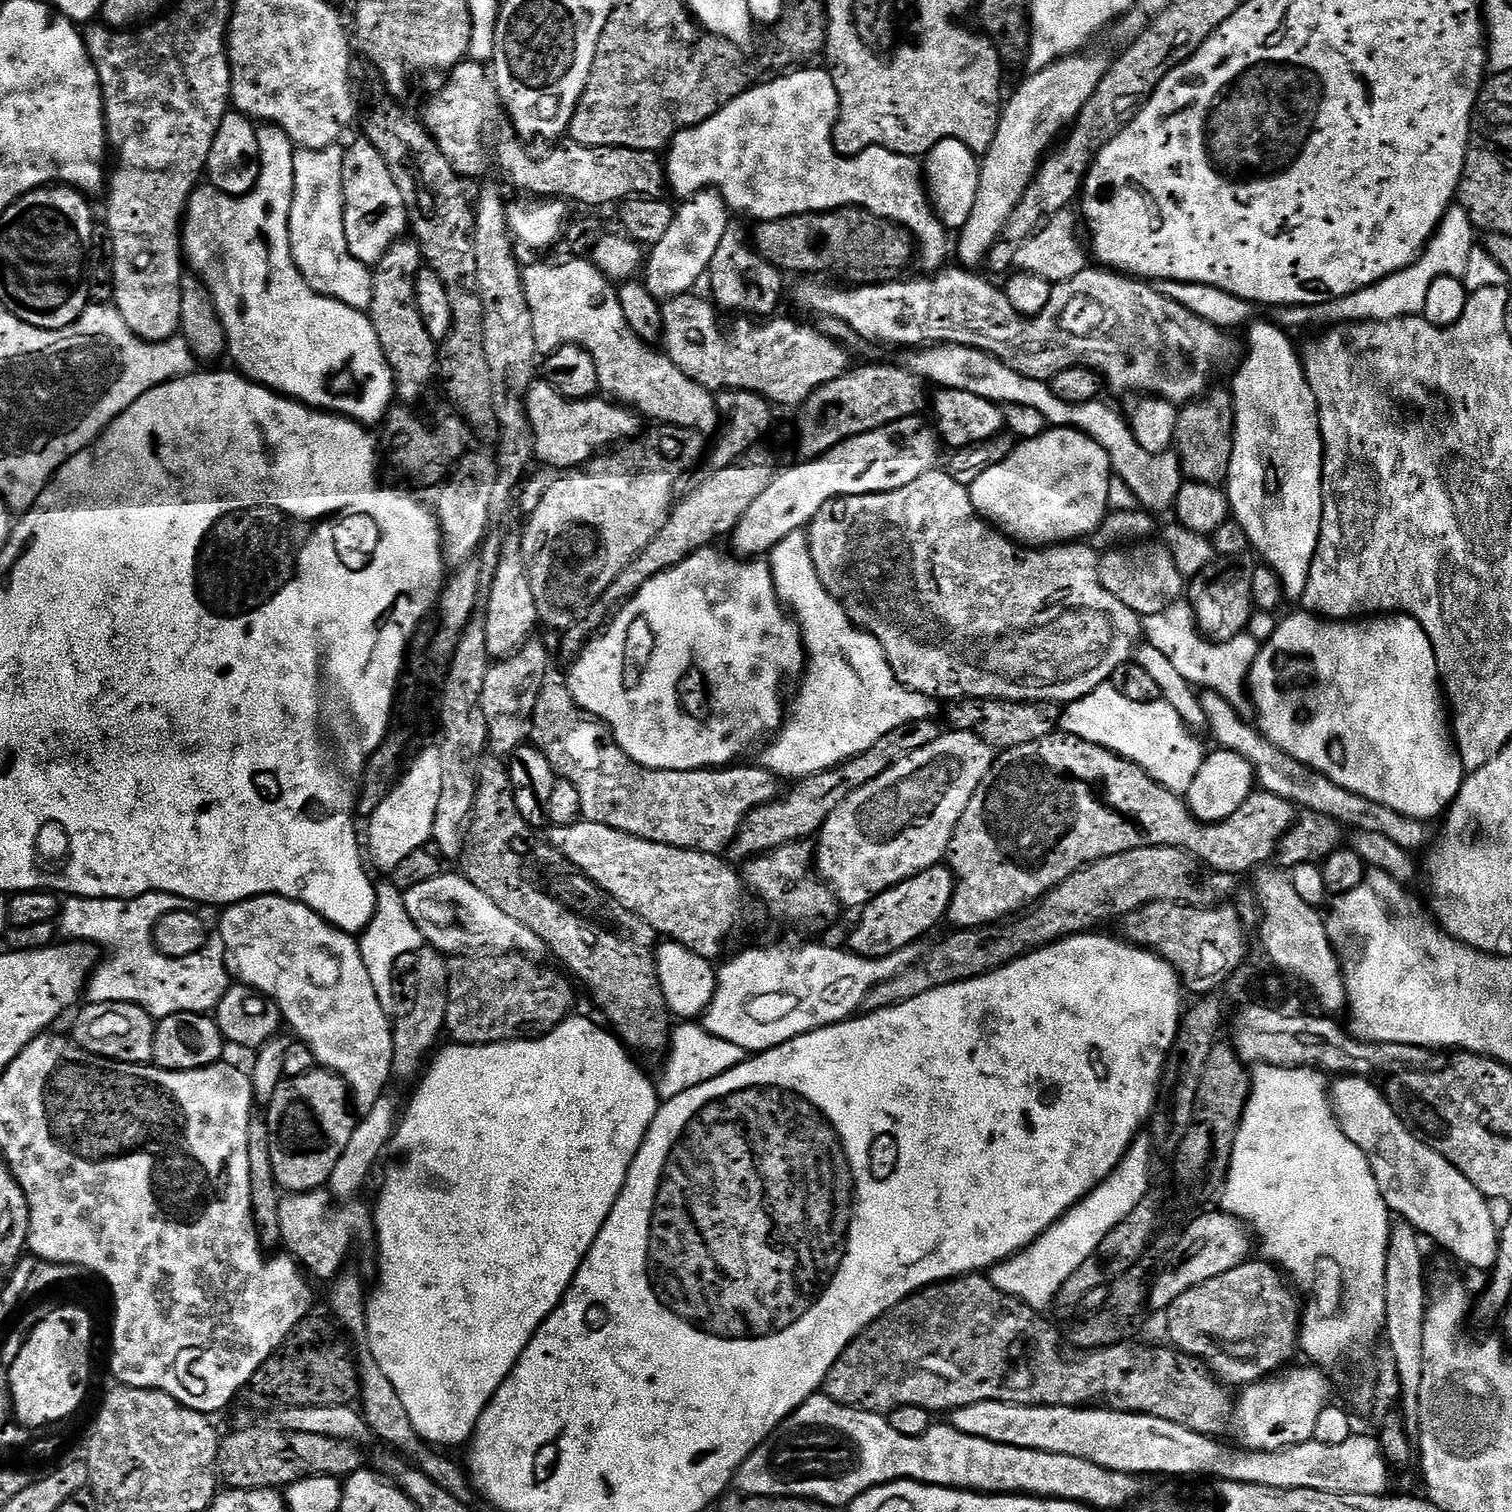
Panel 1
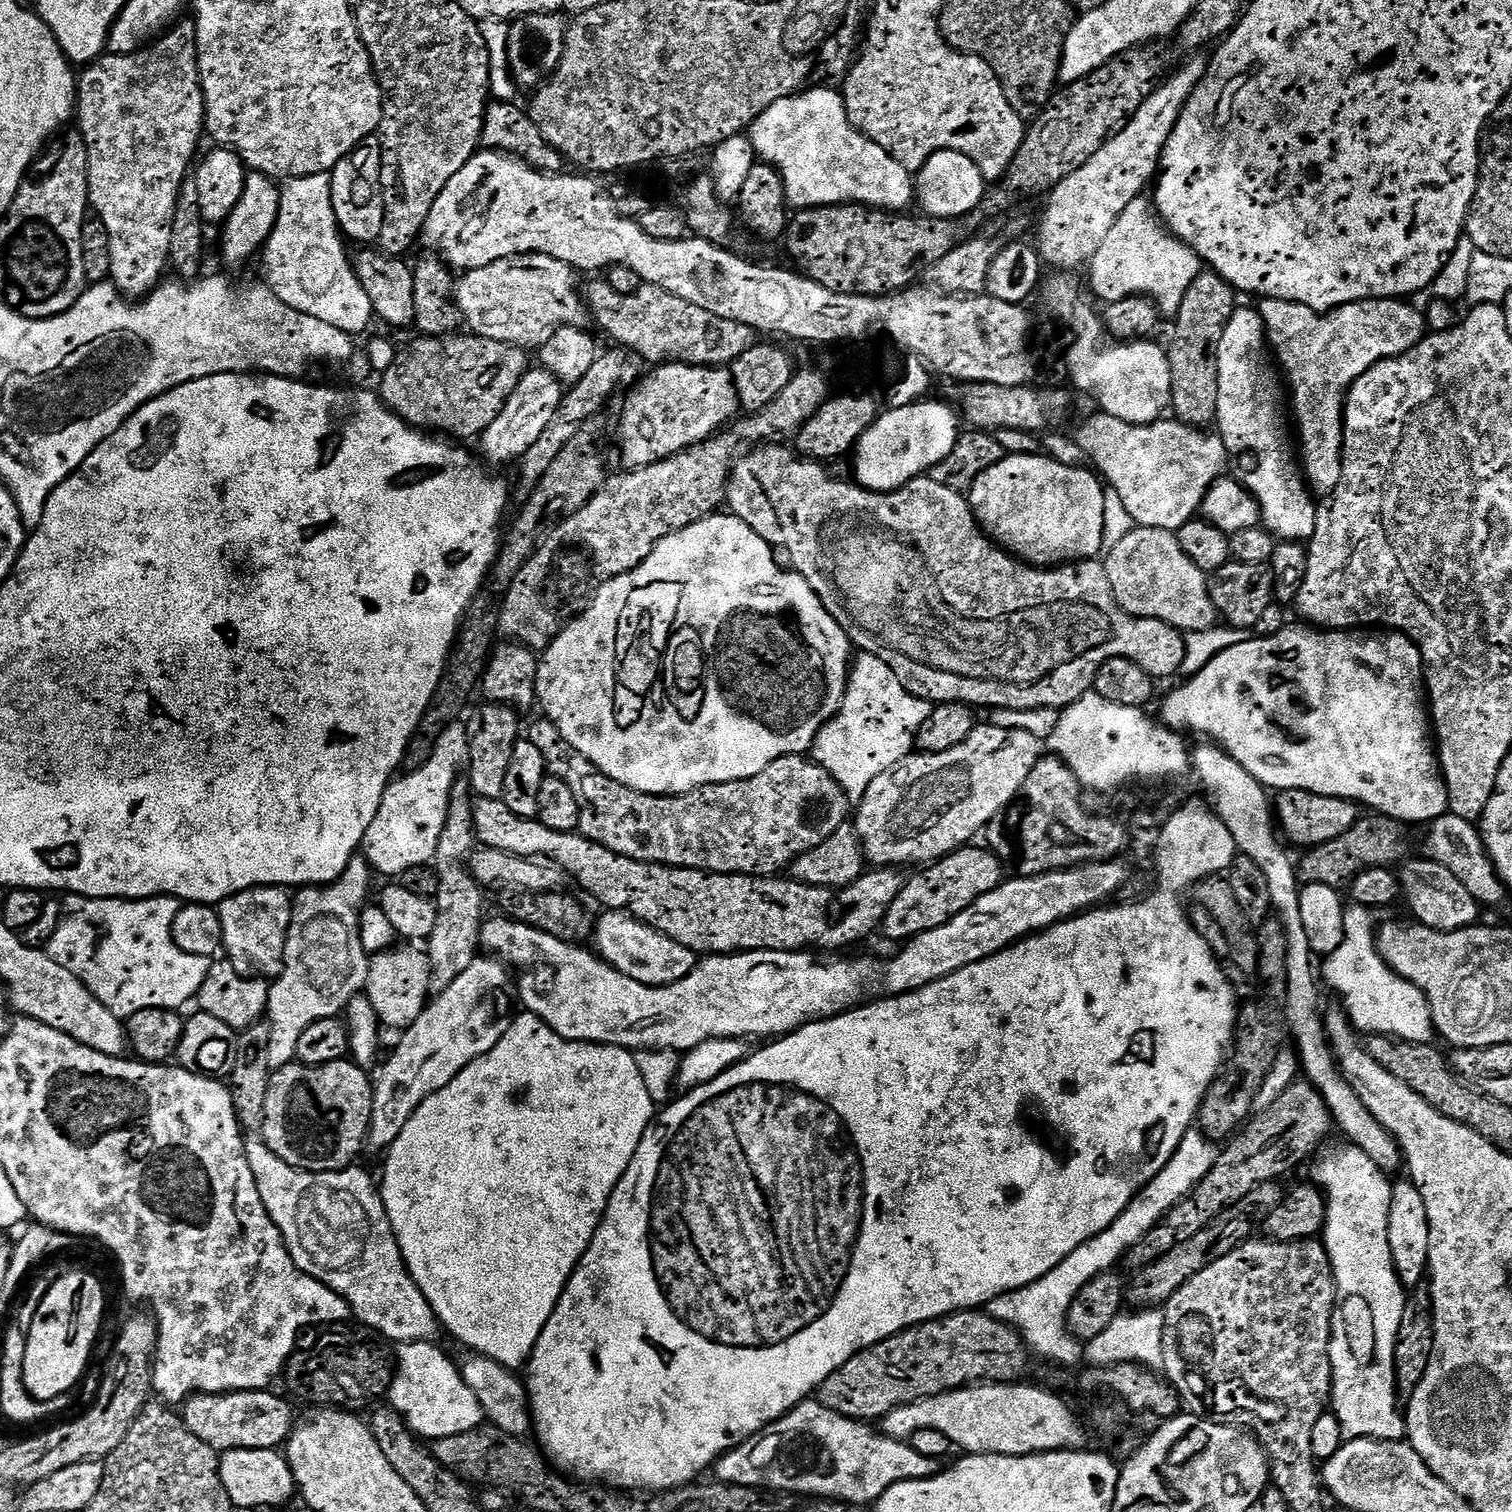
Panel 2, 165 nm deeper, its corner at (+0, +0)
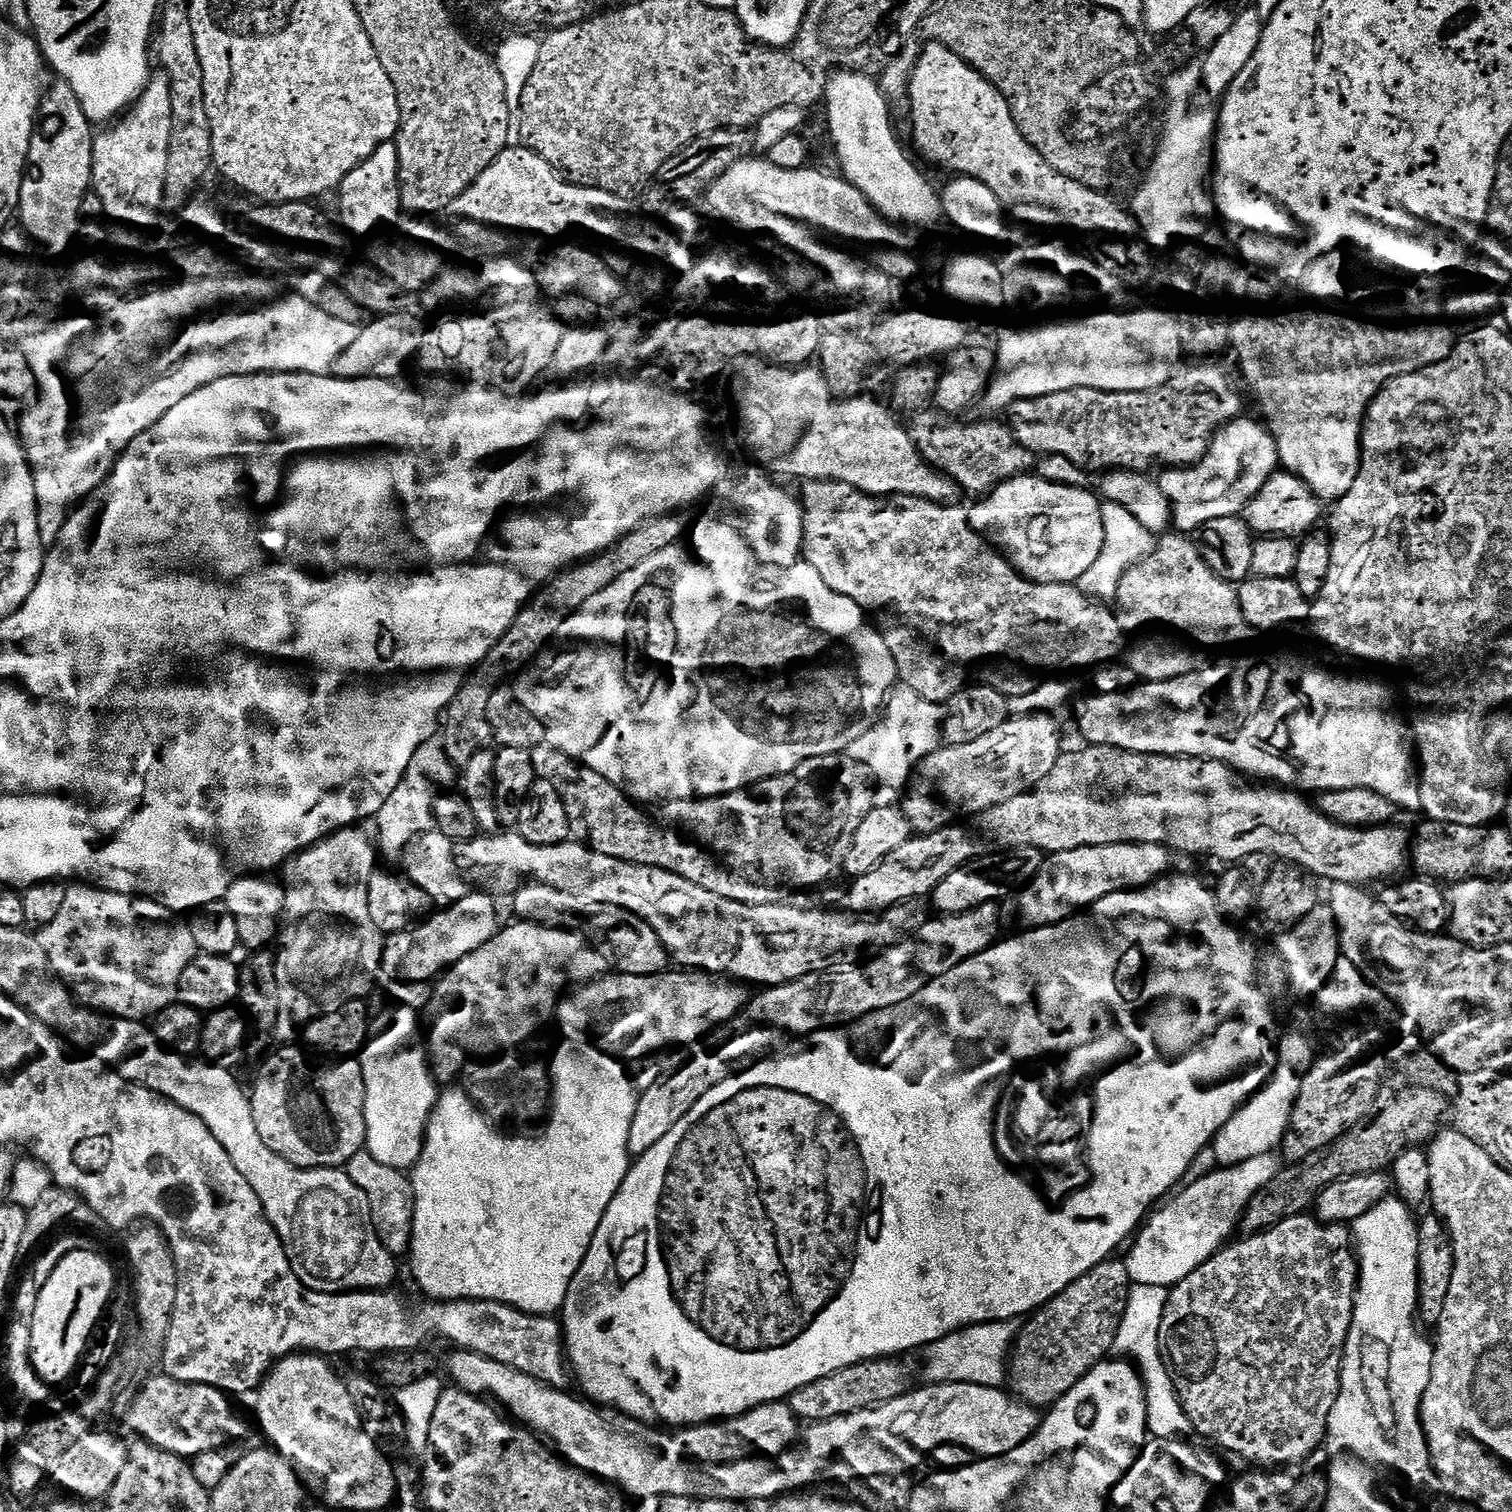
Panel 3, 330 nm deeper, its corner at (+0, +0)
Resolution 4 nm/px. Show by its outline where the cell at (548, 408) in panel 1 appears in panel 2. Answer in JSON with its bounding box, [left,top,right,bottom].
[616,362,741,470]

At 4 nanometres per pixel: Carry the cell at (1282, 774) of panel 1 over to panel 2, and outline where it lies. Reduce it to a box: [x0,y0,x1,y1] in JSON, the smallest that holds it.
[1423,814,1510,909]

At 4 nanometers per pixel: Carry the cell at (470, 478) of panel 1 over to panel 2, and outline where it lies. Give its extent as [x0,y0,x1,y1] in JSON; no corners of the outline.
[478,367,565,465]

